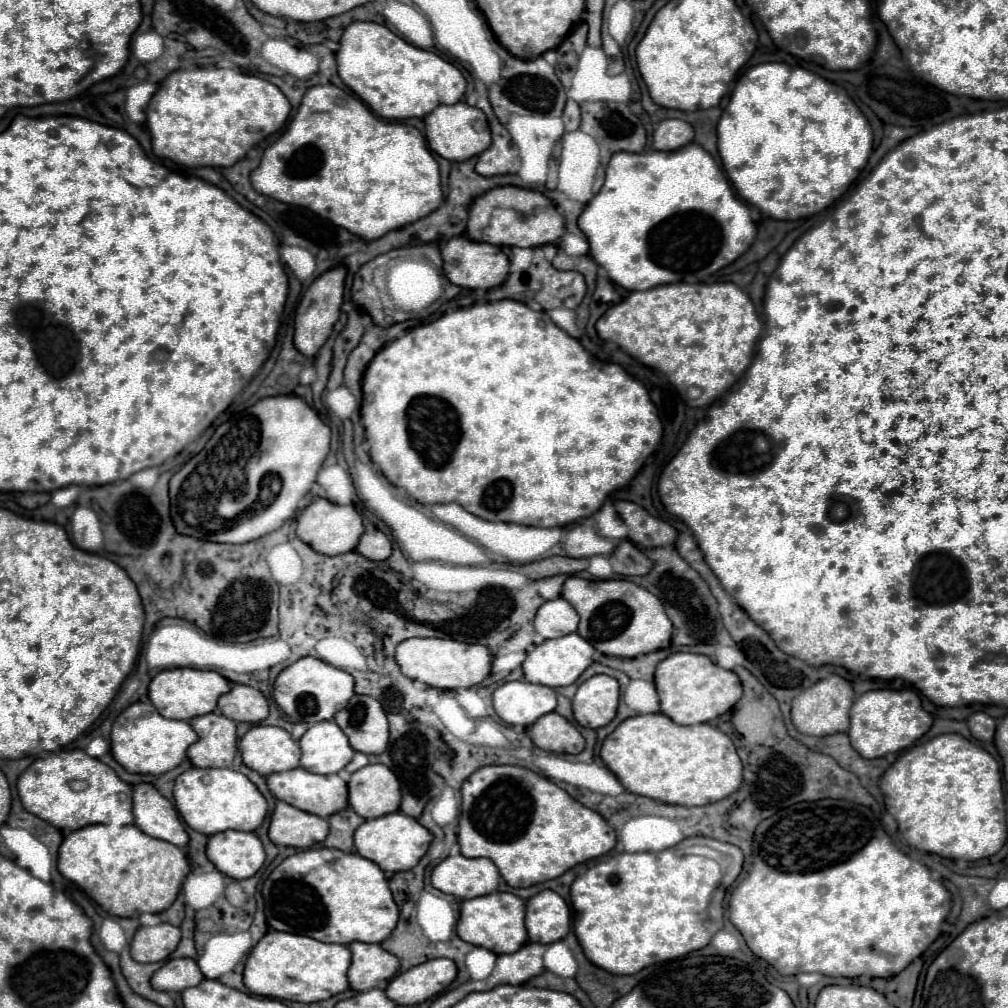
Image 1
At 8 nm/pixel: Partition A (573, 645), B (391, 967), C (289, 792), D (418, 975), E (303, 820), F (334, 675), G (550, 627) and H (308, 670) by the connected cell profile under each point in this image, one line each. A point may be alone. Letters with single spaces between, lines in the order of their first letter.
A
B
C
D
E
F H
G

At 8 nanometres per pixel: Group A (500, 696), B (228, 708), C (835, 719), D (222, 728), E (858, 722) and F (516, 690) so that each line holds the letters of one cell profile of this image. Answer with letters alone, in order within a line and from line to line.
A F
B
C
D
E

